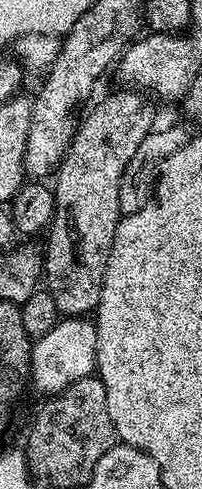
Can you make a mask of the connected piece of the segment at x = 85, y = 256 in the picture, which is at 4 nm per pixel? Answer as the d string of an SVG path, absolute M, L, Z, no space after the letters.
M118 88L115 94L107 96L90 110L86 119L77 123L74 138L63 156L56 171L58 183L53 183L54 219L50 221L50 229L46 242L46 258L44 254L44 280L47 289L53 293L59 315L65 317L81 317L95 311L98 307L99 293L102 290L102 277L108 264L108 256L112 248L112 240L116 236L116 228L123 217L120 208L120 180L124 176L124 168L128 168L128 160L136 156L136 148L144 141L151 130L155 129L155 103L143 91L133 88Z

